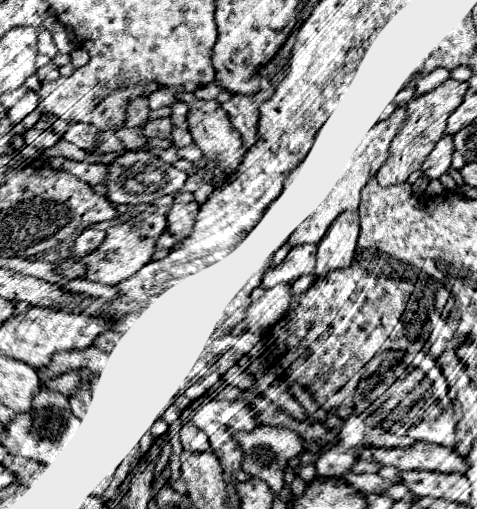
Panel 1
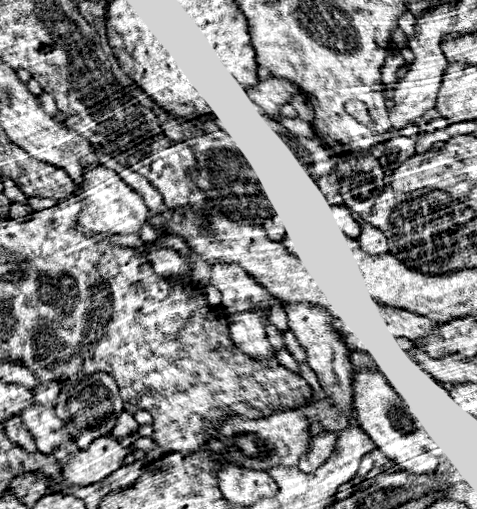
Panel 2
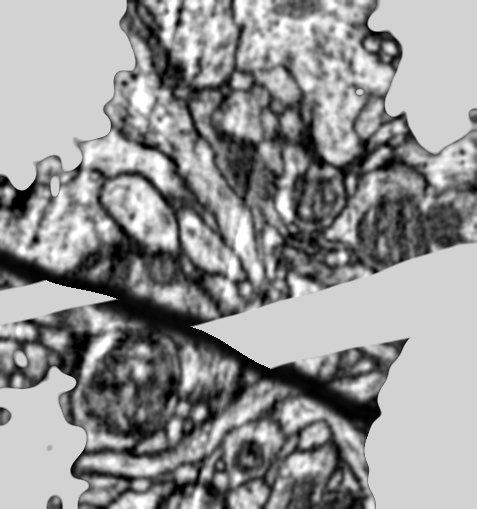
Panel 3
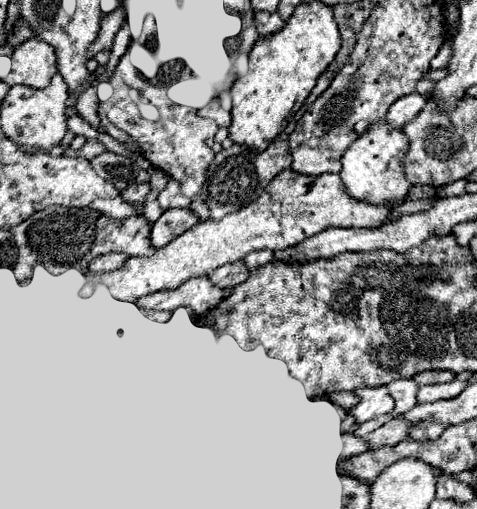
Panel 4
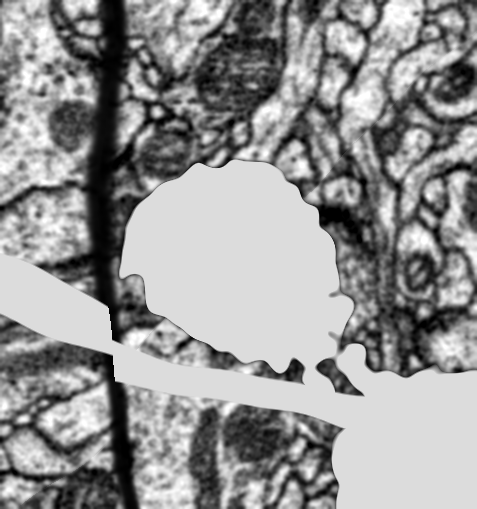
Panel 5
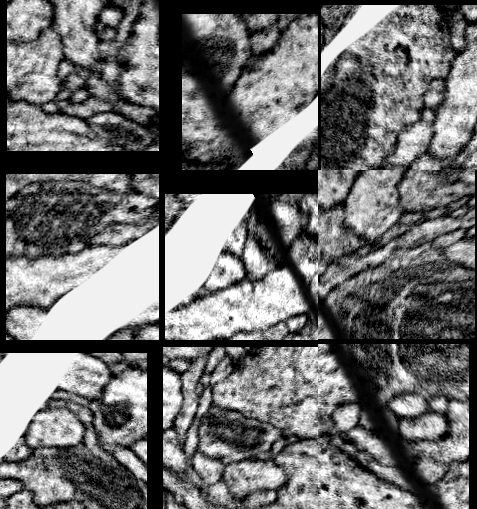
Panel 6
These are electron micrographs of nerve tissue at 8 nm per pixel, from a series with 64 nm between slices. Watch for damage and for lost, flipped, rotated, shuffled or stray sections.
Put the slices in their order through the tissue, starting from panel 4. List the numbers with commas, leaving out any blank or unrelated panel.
4, 6, 2, 5, 3, 1

